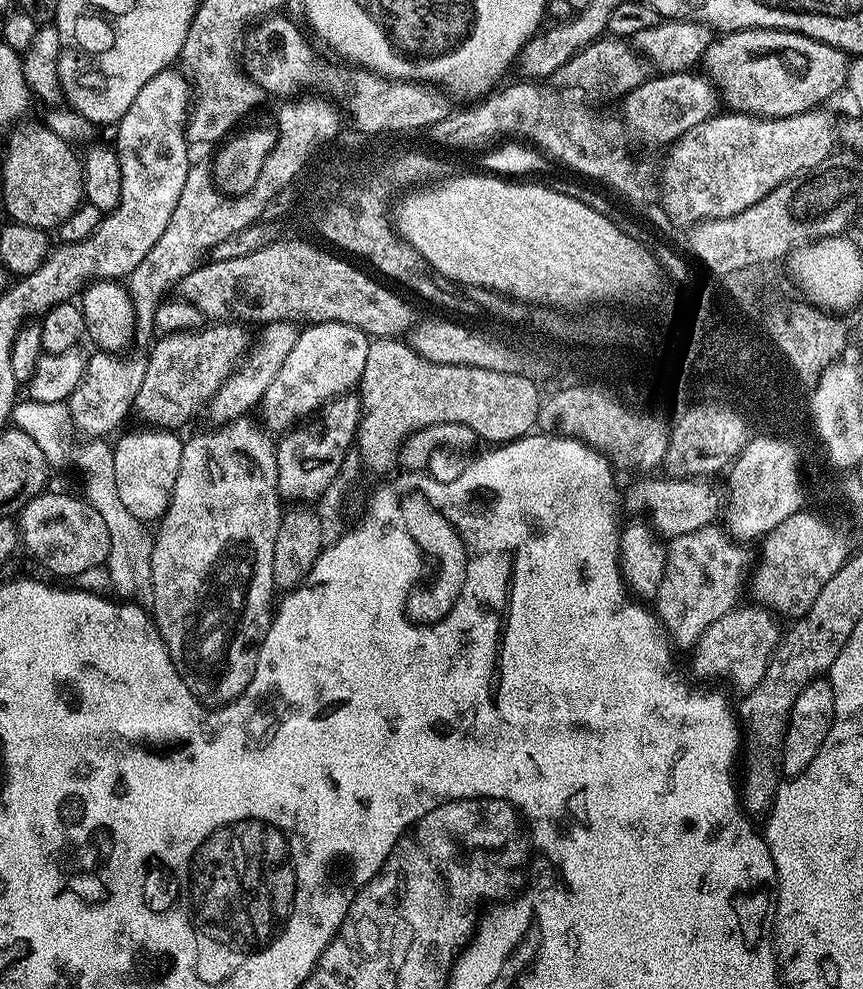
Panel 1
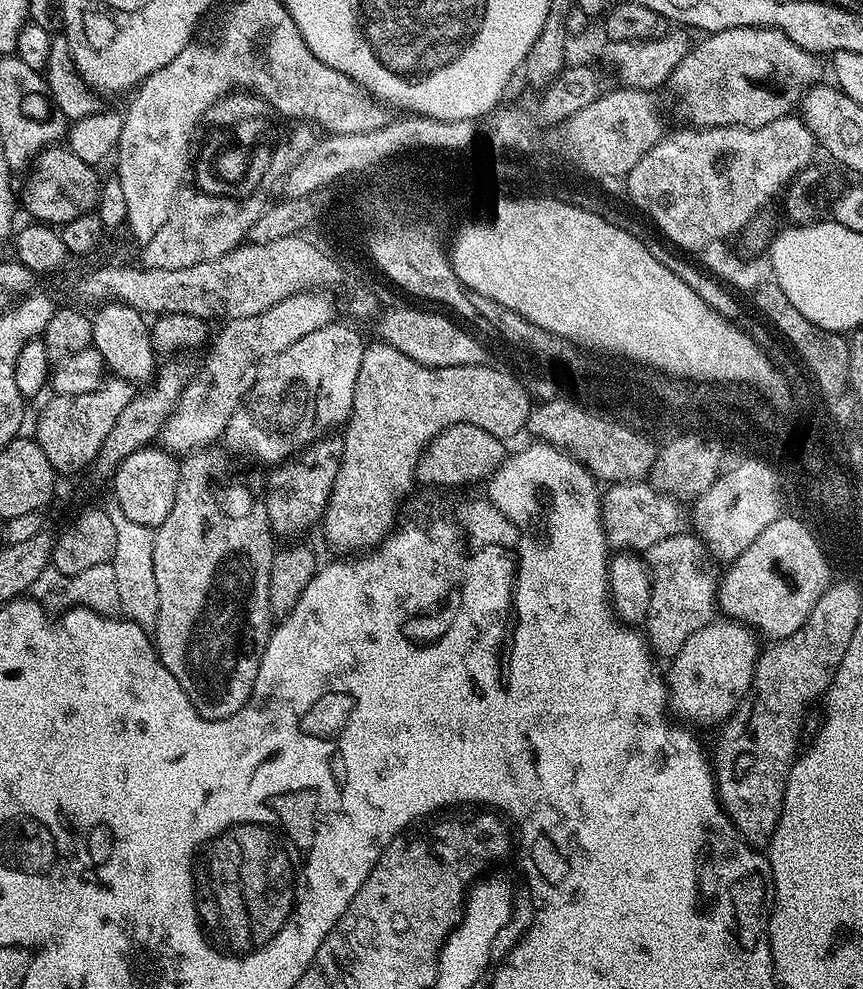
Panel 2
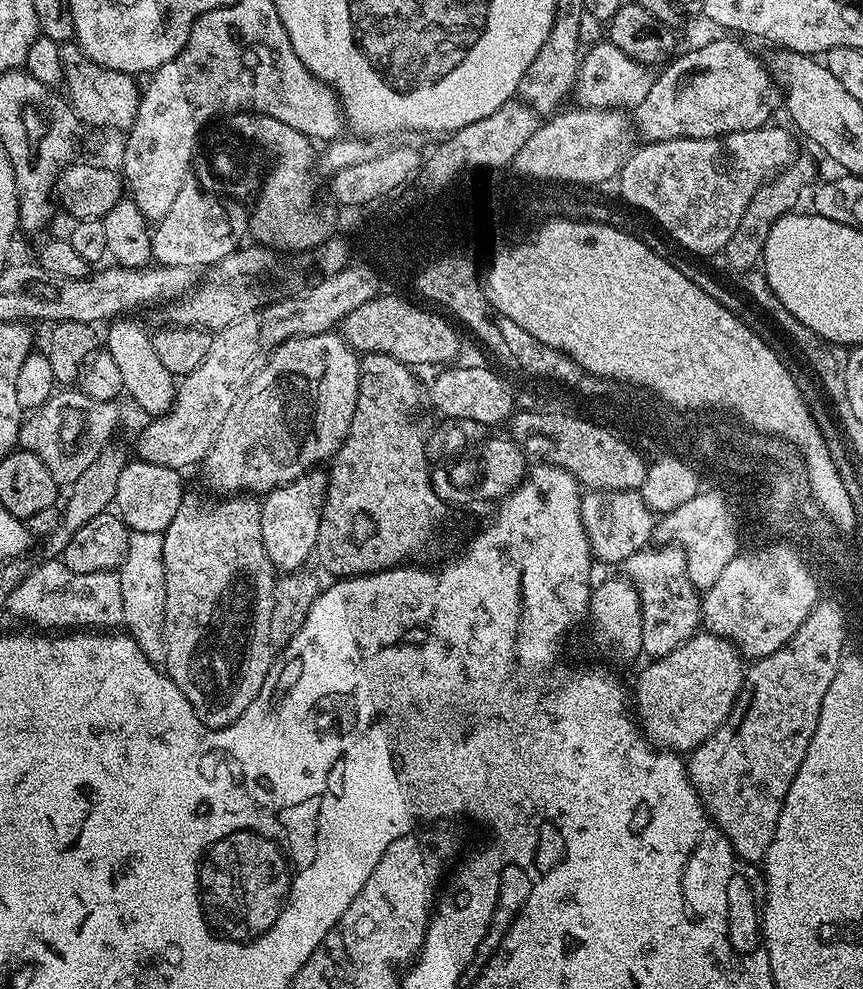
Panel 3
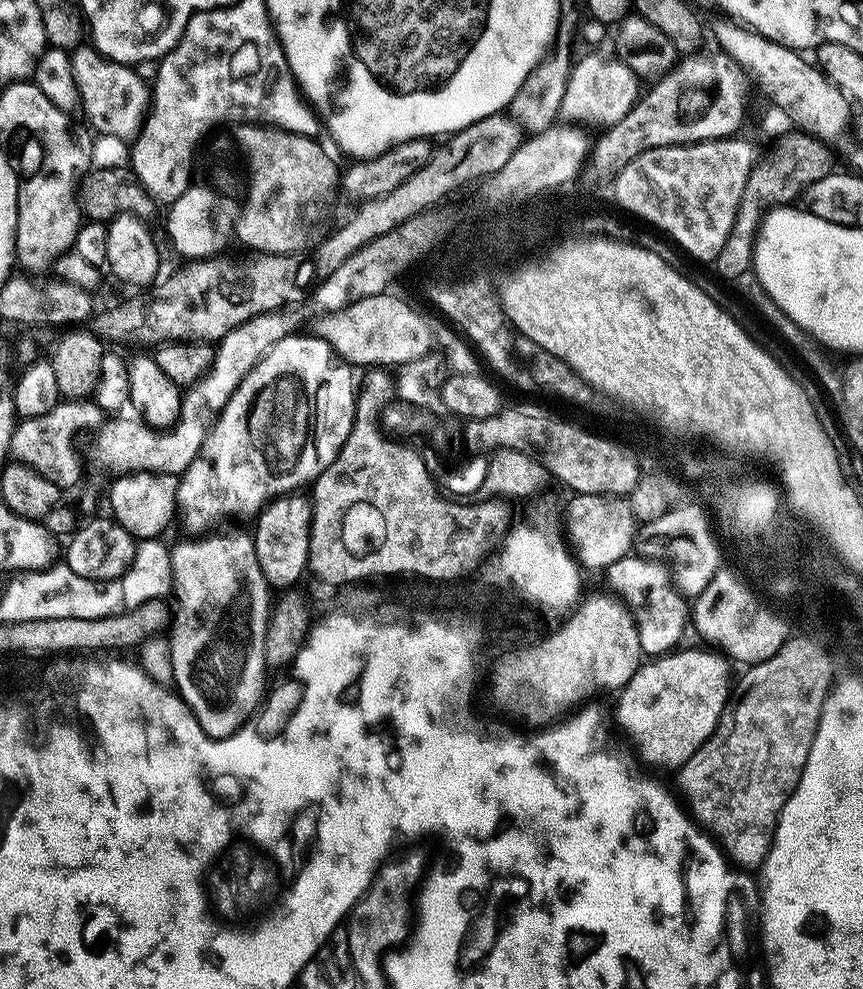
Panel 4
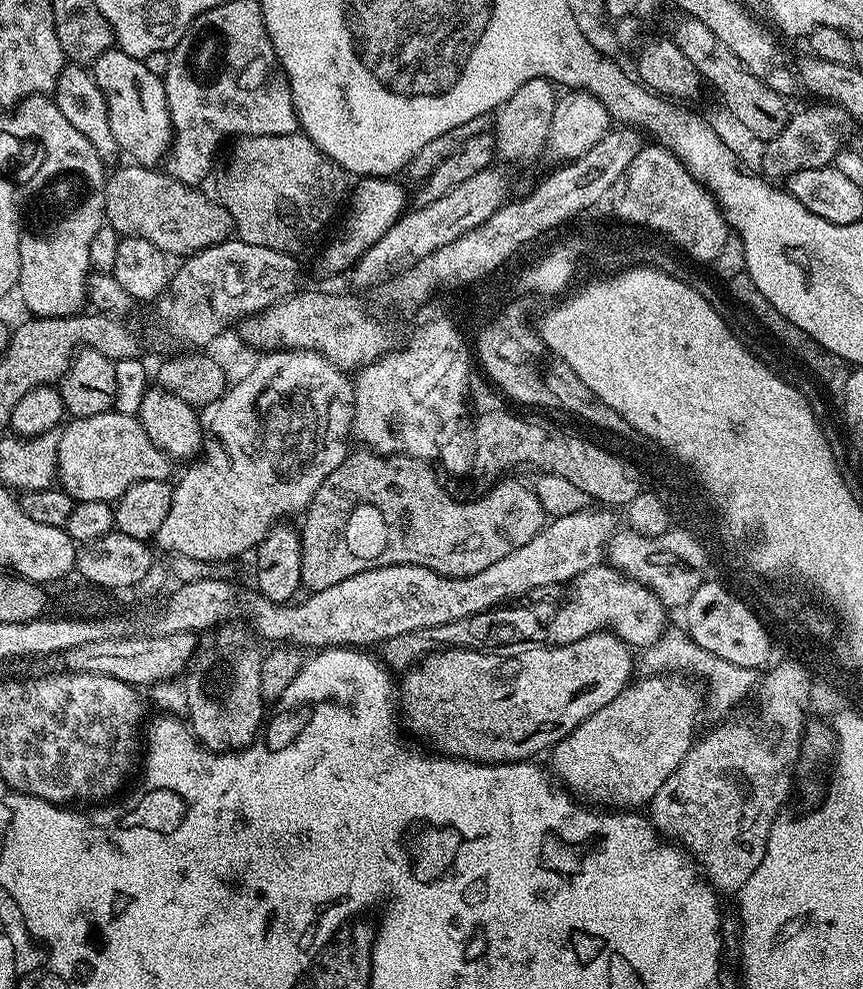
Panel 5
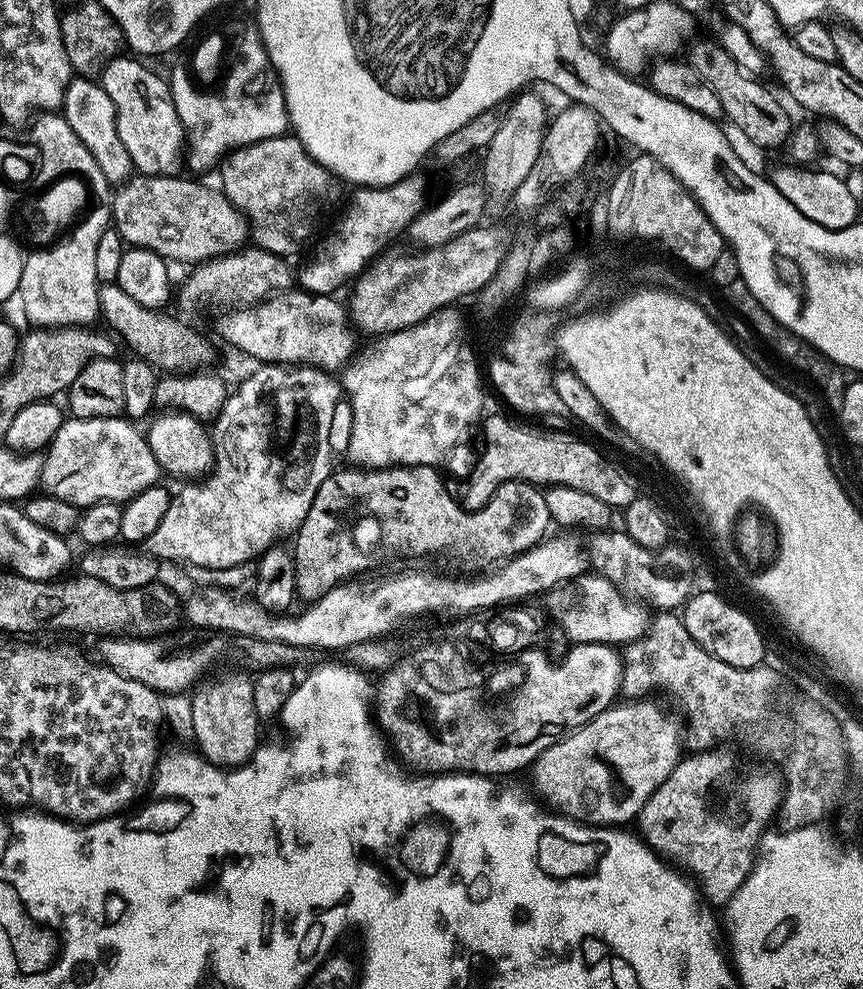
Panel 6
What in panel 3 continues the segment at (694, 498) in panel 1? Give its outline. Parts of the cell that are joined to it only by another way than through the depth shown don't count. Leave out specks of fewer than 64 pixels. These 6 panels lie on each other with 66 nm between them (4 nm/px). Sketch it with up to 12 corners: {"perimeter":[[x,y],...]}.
{"perimeter":[[588,490],[592,556],[623,565],[658,520],[639,491]]}

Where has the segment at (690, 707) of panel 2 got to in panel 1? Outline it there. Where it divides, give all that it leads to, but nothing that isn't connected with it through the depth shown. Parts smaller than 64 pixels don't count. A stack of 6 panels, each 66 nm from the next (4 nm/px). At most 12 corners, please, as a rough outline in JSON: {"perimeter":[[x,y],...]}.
{"perimeter":[[734,607],[698,638],[692,672],[754,690],[782,639],[777,617]]}

